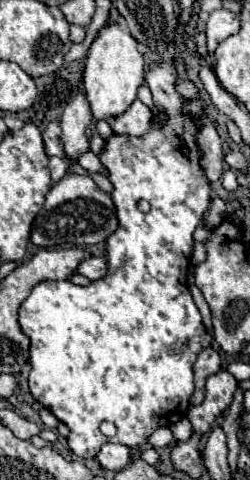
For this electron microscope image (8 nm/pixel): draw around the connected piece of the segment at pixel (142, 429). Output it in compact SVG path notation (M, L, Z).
M163 63L159 67L153 67L145 73L145 81L153 93L153 99L155 99L155 105L159 107L161 111L161 123L155 123L151 125L149 133L145 137L129 137L129 135L113 135L111 139L107 139L107 145L103 149L103 153L99 155L101 163L109 169L109 179L115 187L115 193L113 193L113 201L115 201L115 207L117 207L117 219L119 219L119 229L109 237L107 241L107 255L109 255L109 273L99 279L99 281L93 281L91 285L87 287L81 287L81 285L75 285L71 281L43 281L39 283L37 287L33 287L31 295L23 301L21 309L19 309L19 325L21 329L25 331L25 335L29 335L31 339L31 375L29 375L29 389L31 389L31 395L43 405L47 407L59 421L67 423L69 429L71 429L71 435L67 437L69 439L69 447L75 455L87 459L87 457L95 457L95 453L101 449L103 443L111 441L109 437L105 437L101 431L99 431L99 425L103 421L113 421L115 427L117 427L117 435L115 439L137 439L135 445L143 445L147 435L157 429L157 427L171 427L177 419L183 419L187 415L187 409L189 409L189 399L193 395L193 363L197 359L197 353L205 347L211 345L213 337L205 333L203 329L203 323L201 323L201 315L199 315L199 309L197 305L193 303L193 297L187 289L187 269L189 269L189 261L191 261L191 251L193 251L193 231L195 227L199 225L199 221L203 219L203 213L207 211L209 203L211 203L211 185L199 165L199 159L201 159L201 151L197 147L197 139L195 139L195 133L197 133L197 125L195 125L195 117L205 109L205 103L203 99L197 99L193 103L185 103L185 99L175 91L175 81L179 79L179 71L173 67L173 63Z

